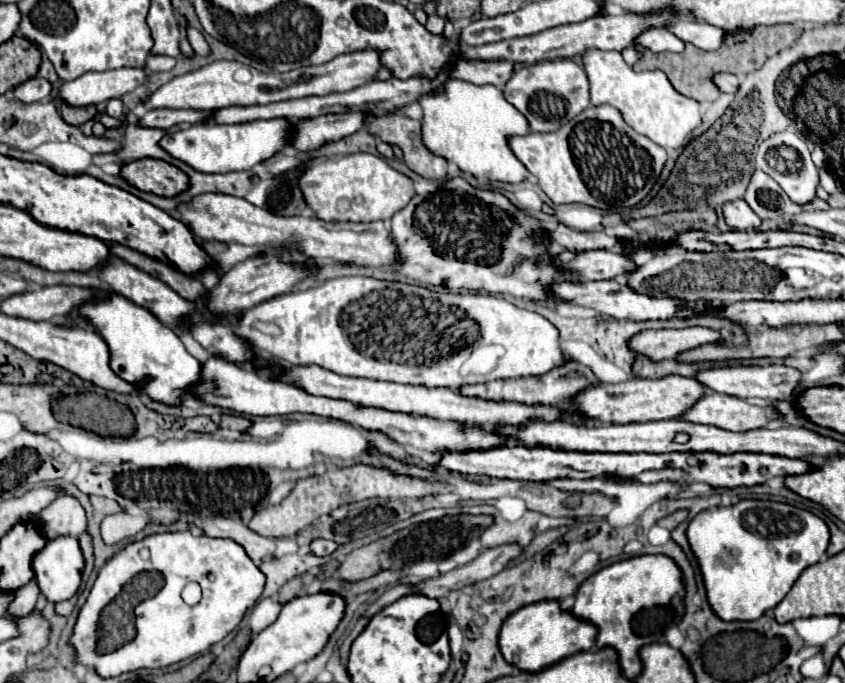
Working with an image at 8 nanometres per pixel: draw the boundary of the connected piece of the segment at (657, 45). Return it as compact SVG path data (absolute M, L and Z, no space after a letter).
M649 28L637 38L637 42L649 48L651 52L683 52L685 50L685 42L679 40L667 28Z

